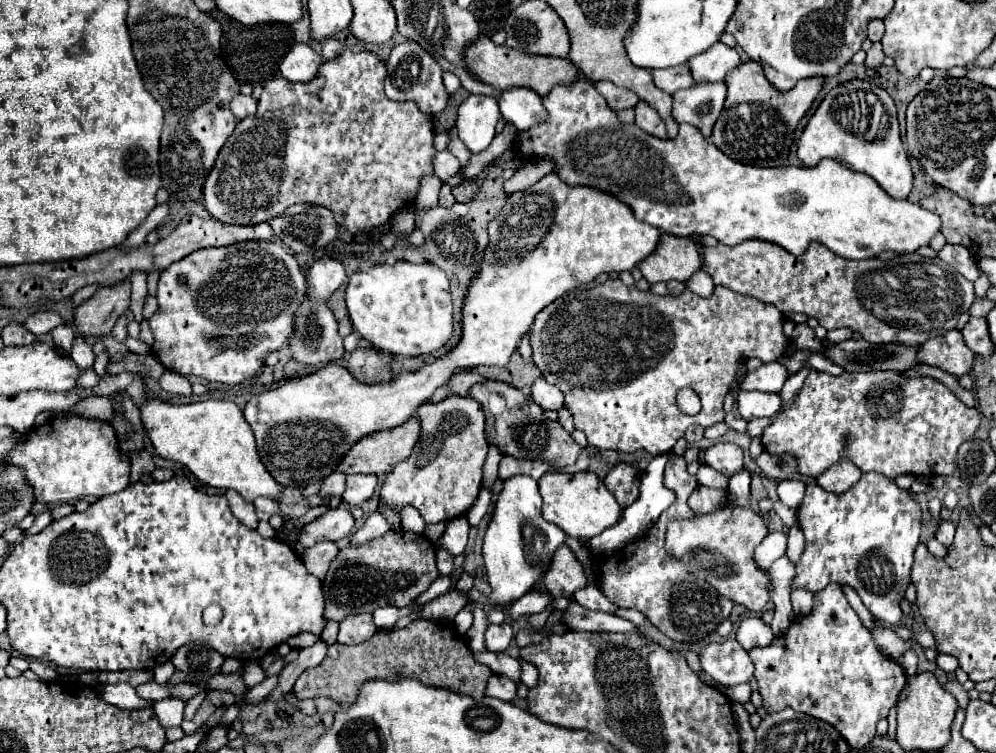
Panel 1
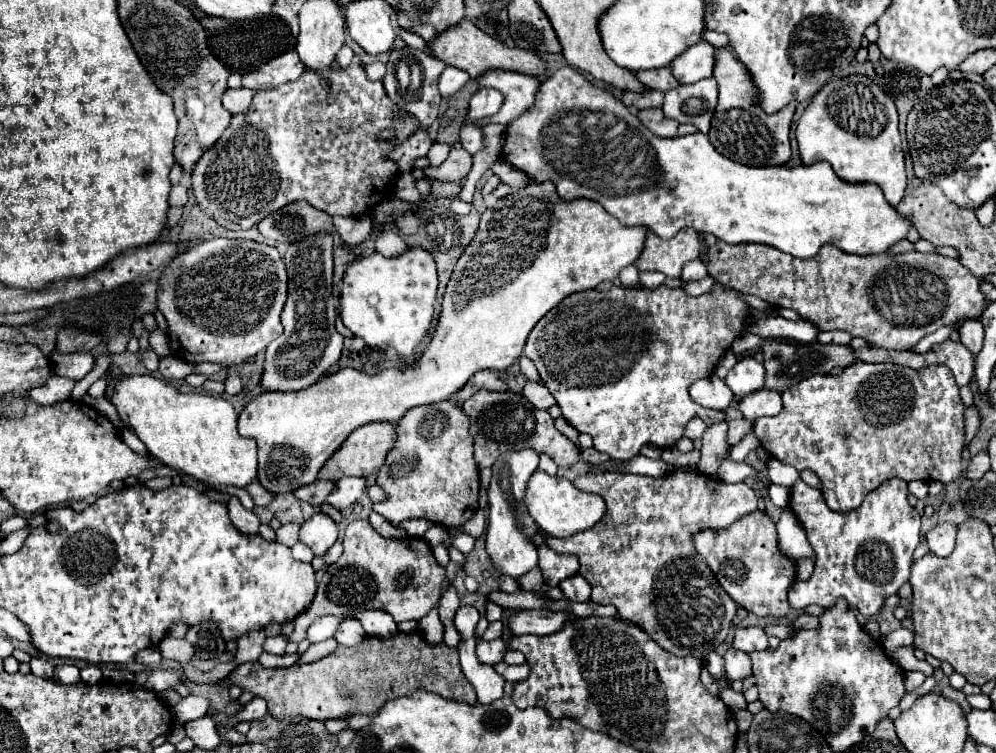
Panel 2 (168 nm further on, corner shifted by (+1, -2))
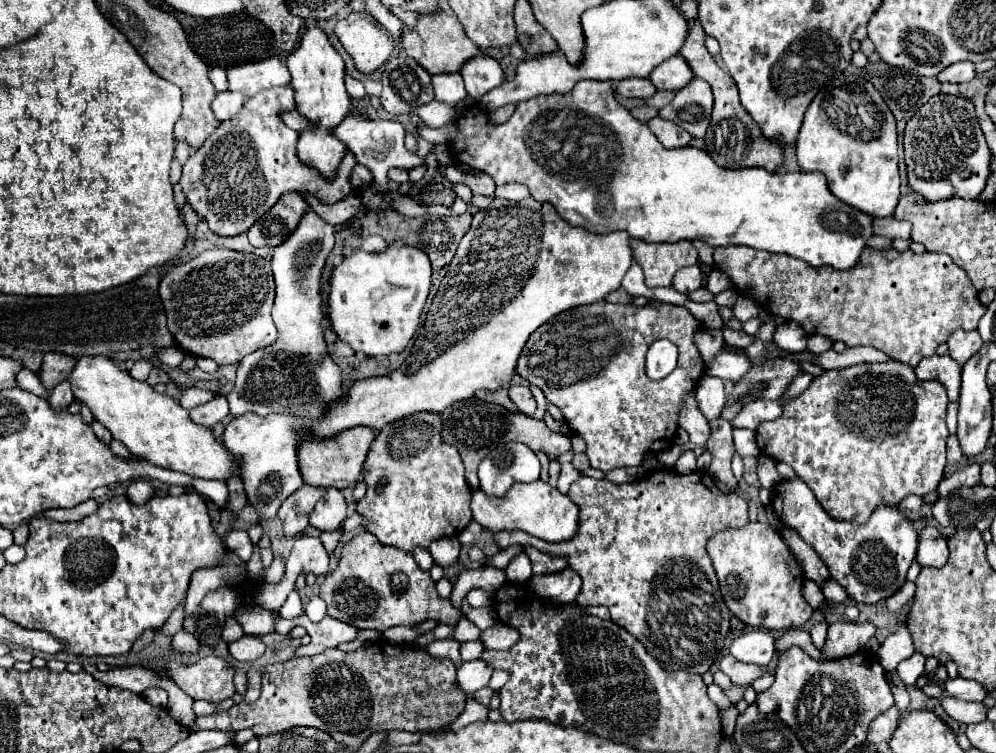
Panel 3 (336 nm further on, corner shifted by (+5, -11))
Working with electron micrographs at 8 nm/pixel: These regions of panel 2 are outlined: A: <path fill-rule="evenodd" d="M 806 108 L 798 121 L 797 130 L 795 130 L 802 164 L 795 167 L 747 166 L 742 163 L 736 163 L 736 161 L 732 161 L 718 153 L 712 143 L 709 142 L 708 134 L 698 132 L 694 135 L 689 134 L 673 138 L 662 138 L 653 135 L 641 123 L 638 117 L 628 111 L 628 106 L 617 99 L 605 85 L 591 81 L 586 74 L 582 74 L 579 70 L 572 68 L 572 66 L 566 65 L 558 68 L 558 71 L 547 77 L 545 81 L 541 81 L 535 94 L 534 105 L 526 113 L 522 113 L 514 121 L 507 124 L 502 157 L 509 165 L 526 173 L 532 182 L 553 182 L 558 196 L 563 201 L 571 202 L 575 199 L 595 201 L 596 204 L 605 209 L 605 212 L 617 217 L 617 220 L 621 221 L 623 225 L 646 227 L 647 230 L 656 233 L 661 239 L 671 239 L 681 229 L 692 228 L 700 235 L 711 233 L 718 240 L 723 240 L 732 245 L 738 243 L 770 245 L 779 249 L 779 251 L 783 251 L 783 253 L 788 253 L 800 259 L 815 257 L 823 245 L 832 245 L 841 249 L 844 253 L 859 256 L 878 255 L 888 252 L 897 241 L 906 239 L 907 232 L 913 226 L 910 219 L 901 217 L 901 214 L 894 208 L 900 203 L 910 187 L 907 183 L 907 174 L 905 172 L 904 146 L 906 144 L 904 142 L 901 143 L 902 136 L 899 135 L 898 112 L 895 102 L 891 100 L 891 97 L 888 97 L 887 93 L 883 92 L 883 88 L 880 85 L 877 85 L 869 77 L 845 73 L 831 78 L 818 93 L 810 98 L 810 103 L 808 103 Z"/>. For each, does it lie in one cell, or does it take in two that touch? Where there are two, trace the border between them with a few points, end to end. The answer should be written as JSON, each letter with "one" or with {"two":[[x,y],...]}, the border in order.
{"A":{"two":[[802,164],[825,161],[838,176],[848,182],[874,183],[893,208]]}}

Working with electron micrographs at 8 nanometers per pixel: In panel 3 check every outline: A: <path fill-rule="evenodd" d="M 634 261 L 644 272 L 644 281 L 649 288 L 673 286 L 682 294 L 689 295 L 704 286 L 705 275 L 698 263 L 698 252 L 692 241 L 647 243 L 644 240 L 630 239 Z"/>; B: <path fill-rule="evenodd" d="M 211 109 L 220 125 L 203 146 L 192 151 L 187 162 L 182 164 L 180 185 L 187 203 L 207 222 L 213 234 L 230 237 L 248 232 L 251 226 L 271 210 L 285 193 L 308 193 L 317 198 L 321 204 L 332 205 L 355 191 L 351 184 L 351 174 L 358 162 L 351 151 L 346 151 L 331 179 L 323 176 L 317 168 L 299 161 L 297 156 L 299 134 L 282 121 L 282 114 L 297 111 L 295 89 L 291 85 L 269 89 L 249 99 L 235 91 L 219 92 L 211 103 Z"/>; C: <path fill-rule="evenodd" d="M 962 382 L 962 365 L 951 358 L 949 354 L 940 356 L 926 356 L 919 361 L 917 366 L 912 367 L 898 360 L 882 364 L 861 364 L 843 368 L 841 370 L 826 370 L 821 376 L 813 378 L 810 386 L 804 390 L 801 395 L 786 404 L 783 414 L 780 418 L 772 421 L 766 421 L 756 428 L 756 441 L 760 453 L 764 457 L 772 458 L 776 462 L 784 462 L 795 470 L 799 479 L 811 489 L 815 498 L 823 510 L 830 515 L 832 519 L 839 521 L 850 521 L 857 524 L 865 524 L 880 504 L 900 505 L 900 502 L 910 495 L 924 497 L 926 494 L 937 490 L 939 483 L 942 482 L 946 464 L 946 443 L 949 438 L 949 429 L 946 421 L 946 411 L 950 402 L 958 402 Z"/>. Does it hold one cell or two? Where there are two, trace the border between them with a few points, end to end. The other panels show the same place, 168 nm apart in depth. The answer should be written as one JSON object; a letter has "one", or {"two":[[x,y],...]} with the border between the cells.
{"A":{"two":[[697,263],[681,267],[674,274],[672,284]]},"B":{"two":[[246,99],[237,113],[230,119],[223,120],[220,123]]},"C":{"two":[[914,367],[913,373],[918,379],[936,379],[946,390],[950,401]]}}

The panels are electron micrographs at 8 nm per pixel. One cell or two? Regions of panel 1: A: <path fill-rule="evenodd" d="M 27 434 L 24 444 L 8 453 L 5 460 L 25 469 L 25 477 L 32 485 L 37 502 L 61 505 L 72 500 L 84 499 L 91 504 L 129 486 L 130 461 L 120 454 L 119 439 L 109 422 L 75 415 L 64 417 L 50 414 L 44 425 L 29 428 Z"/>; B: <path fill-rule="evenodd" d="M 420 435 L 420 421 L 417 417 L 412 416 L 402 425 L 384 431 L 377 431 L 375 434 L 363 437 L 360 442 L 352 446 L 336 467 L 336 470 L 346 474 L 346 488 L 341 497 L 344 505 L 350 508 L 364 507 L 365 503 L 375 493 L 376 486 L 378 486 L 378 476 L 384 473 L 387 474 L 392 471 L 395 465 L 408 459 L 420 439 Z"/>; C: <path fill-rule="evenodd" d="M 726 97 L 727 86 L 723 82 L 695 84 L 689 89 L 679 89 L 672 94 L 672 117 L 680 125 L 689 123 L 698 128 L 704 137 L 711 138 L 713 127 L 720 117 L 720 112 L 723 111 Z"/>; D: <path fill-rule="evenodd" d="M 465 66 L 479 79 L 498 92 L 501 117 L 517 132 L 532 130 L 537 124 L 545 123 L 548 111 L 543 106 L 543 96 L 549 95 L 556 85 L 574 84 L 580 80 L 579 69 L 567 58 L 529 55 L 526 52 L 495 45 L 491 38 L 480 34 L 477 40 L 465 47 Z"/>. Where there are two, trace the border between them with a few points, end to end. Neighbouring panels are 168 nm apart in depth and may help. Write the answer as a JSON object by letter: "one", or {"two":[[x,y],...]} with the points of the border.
{"A":"one","B":{"two":[[346,476],[350,473],[372,473],[377,476]]},"C":"one","D":{"two":[[498,93],[514,86],[525,86],[542,97]]}}

